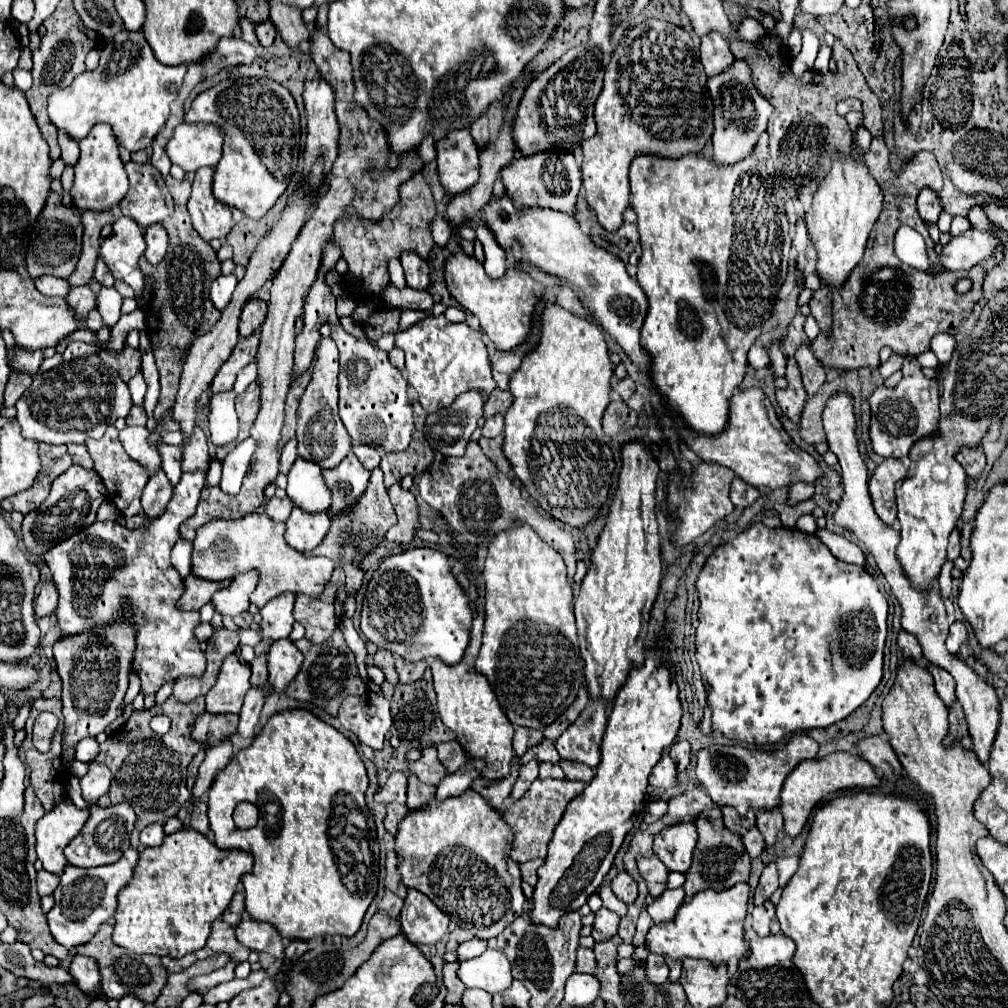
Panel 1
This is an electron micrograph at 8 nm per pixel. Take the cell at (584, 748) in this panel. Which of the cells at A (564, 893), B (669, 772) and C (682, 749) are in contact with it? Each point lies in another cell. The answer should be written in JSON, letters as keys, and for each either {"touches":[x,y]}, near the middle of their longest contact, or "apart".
{"A":{"touches":[602,737]},"B":"apart","C":"apart"}

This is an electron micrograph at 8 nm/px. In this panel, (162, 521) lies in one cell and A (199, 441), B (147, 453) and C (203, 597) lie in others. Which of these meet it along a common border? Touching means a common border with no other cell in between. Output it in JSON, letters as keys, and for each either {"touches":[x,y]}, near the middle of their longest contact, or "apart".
{"A":{"touches":[195,471]},"B":"apart","C":{"touches":[179,598]}}

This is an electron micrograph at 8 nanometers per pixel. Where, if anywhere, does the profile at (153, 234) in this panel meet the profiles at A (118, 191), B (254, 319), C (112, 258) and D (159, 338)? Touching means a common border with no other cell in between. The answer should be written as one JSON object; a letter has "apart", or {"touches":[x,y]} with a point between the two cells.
{"A":"apart","B":"apart","C":{"touches":[144,242]},"D":{"touches":[165,252]}}

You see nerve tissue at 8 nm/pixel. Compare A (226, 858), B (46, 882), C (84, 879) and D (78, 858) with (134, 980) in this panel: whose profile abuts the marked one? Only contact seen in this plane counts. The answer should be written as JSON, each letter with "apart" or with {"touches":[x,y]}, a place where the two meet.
{"A":{"touches":[129,949]},"B":"apart","C":{"touches":[94,935]},"D":"apart"}

